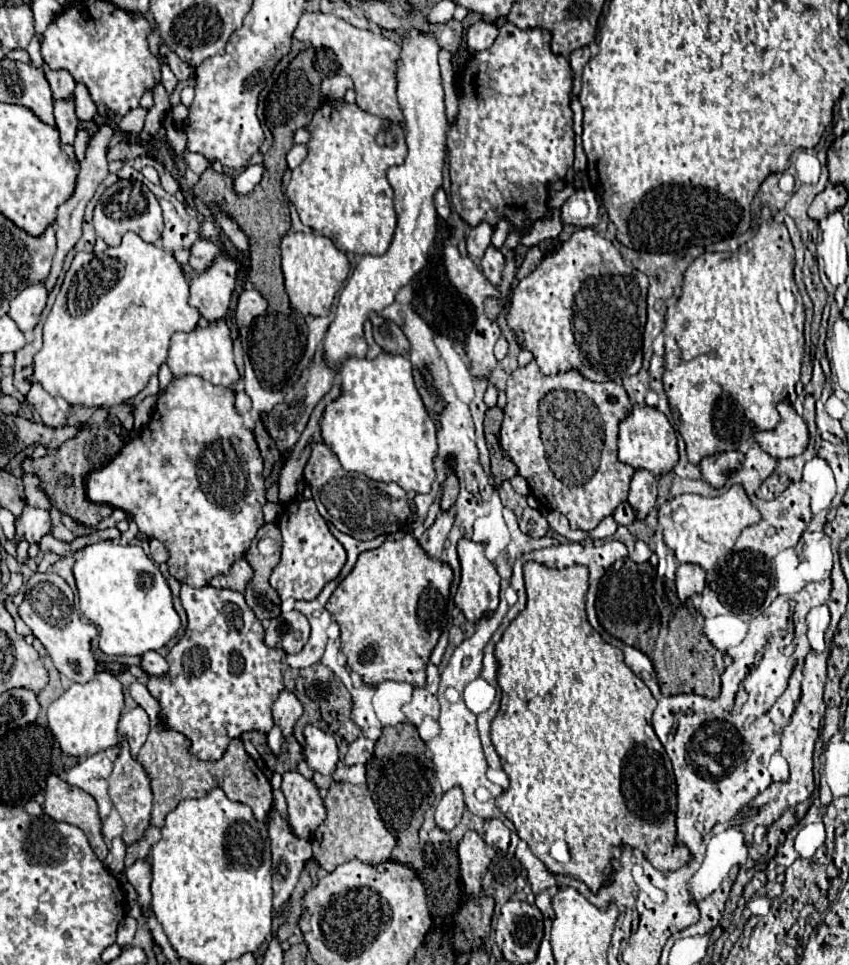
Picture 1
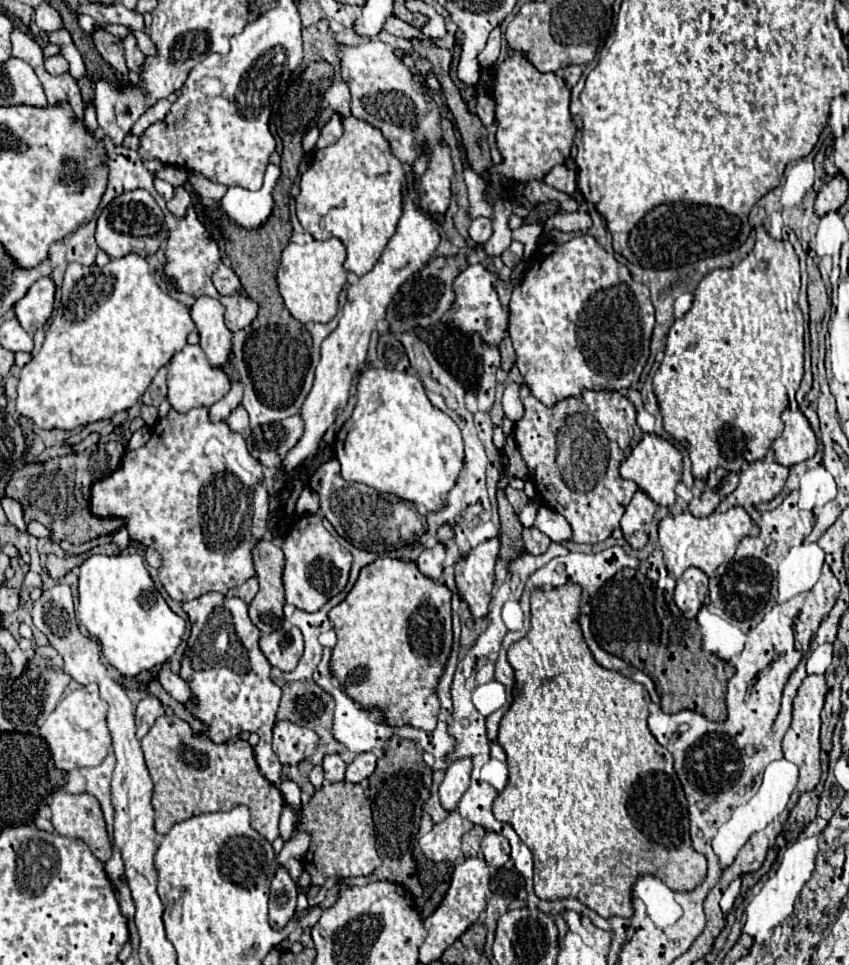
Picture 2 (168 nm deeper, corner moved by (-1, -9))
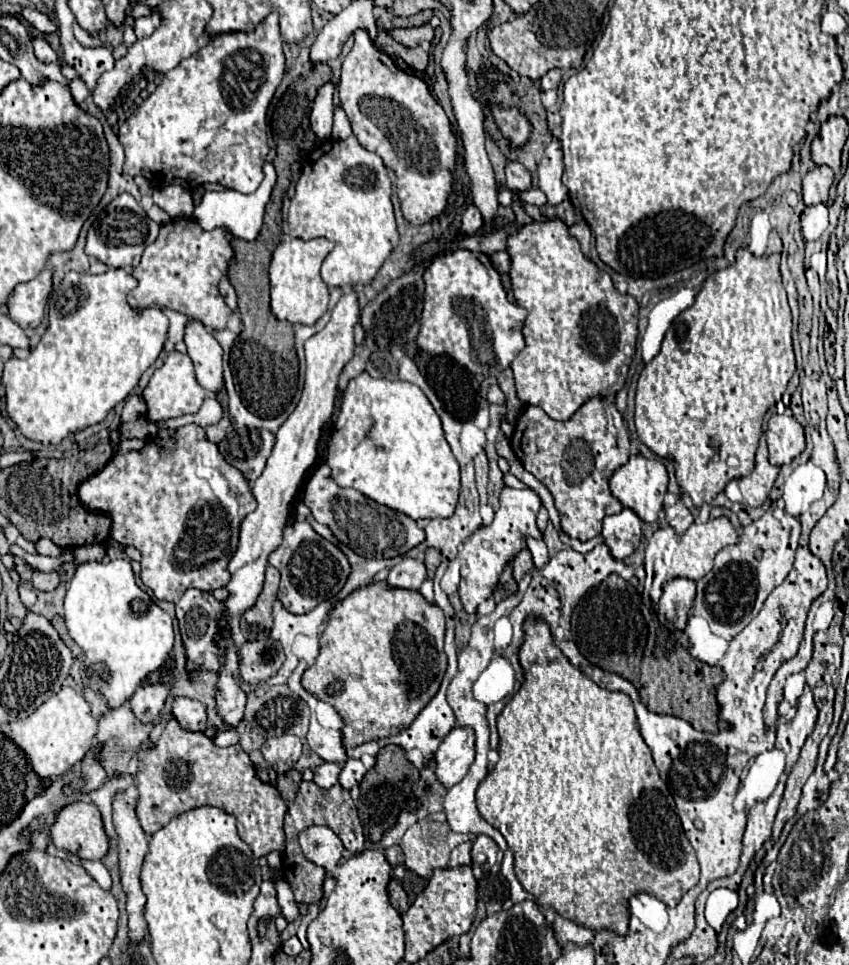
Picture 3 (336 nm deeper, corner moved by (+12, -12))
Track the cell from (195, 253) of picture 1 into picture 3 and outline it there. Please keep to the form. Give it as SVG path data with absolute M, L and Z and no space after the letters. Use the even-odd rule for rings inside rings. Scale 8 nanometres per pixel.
M221 278L219 282L219 294L225 298L225 302L229 304L231 310L237 308L237 296L235 296L235 288L231 286L231 282L227 278Z

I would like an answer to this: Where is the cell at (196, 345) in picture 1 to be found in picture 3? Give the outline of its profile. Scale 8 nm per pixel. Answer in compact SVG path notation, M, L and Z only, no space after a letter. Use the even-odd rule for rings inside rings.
M177 350L167 356L167 360L161 368L155 370L147 388L143 390L143 400L147 402L147 414L149 414L151 422L177 418L177 416L183 416L183 414L193 414L201 408L205 396L207 396L207 390L203 386L199 386L195 372L193 372L191 358L187 354L177 352Z

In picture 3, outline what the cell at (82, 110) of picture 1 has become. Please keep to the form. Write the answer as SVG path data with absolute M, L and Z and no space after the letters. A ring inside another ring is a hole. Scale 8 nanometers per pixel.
M23 8L23 18L33 26L37 28L41 34L55 34L57 32L57 26L41 12L37 12L35 8Z

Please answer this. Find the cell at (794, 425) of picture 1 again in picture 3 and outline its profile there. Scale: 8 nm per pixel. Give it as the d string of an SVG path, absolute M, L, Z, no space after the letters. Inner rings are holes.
M773 414L765 436L769 446L769 462L773 462L773 466L789 464L805 450L803 428L791 414Z

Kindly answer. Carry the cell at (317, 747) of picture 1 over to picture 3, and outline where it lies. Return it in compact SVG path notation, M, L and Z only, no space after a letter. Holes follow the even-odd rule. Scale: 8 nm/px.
M323 762L321 766L317 766L313 772L315 772L315 778L313 782L321 788L331 788L337 784L337 776L339 776L339 764L333 764L333 762Z

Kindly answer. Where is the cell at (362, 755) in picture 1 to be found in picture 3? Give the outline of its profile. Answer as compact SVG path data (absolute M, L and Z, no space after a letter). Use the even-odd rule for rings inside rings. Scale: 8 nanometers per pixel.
M349 758L349 760L345 762L341 774L339 774L339 784L341 784L345 790L349 790L351 786L357 786L357 784L363 780L365 772L367 772L367 768L363 766L361 760Z

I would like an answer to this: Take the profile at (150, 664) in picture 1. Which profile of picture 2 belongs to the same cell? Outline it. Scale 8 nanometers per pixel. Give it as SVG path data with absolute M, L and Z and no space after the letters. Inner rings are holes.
M162 665L160 673L158 673L158 681L166 689L166 693L172 695L178 703L192 703L194 701L190 685L180 675L172 673L168 665Z

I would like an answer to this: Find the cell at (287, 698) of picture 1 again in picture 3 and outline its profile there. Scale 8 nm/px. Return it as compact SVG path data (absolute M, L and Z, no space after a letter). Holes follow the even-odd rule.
M283 734L283 736L267 738L261 746L261 752L263 752L263 758L269 764L269 768L273 768L275 772L287 772L299 760L301 748L303 748L303 744L297 736Z

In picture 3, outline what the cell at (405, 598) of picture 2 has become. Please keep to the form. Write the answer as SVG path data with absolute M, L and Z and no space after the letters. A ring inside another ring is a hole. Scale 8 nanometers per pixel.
M385 582L365 584L345 600L337 602L325 630L319 636L321 652L313 666L303 674L303 688L329 702L343 716L343 744L355 748L359 744L399 734L409 728L413 718L437 694L441 678L447 670L447 656L443 652L445 616L437 604L429 604L417 590L401 590L385 586Z

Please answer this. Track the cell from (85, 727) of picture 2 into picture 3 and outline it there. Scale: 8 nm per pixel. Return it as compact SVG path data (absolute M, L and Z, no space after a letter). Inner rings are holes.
M63 686L55 696L43 702L29 718L11 722L9 730L11 740L29 756L33 770L41 778L51 778L65 774L71 766L75 766L77 762L81 762L81 758L85 758L89 748L95 744L97 720L91 716L85 698L77 690Z

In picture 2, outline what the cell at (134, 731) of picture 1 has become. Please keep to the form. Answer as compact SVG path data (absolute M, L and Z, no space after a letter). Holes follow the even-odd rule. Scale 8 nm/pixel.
M148 693L148 695L138 703L138 707L136 707L136 727L138 727L136 735L138 735L138 739L142 739L142 737L146 735L146 731L154 725L154 721L164 715L164 711L166 711L164 705L162 705L160 699L158 699L156 695L152 695L152 693Z

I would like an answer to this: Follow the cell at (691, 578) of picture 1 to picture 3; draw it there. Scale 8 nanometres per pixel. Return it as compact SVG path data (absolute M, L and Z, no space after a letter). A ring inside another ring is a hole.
M673 578L659 600L659 612L679 630L685 628L689 610L695 600L695 582L689 578Z

